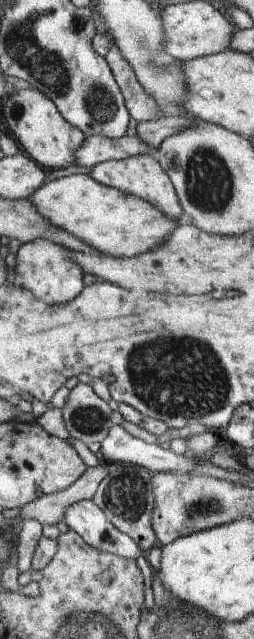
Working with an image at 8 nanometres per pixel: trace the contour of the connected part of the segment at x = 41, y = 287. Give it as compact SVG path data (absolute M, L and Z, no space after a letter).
M38 238L21 244L16 268L17 280L25 290L52 305L66 305L75 300L86 287L84 268L72 257L72 250L46 238Z

